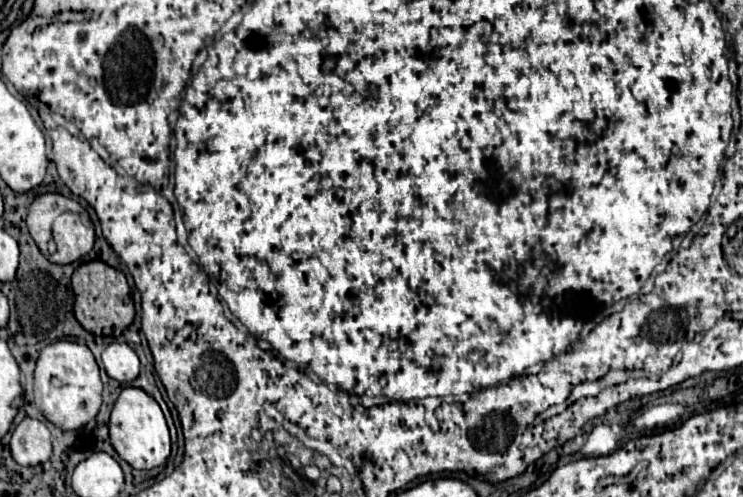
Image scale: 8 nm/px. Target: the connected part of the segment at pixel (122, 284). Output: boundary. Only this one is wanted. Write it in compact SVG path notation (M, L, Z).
M86 262L78 266L72 274L72 290L74 290L74 316L94 336L114 336L118 338L134 320L134 304L130 298L130 286L126 276L104 264L104 262Z

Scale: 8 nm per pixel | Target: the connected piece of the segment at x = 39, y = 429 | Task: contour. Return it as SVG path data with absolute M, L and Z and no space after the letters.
M26 416L12 432L10 452L20 466L34 466L46 462L52 454L50 430L44 422Z

